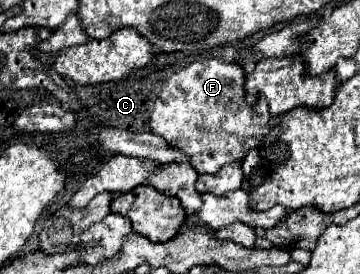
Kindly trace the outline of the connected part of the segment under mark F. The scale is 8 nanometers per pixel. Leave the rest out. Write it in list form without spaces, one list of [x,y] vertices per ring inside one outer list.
[[[211,59],[203,63],[191,63],[179,69],[161,89],[155,99],[155,107],[151,113],[151,131],[155,135],[165,137],[165,141],[187,153],[191,157],[191,165],[197,173],[217,173],[223,165],[231,161],[241,161],[249,149],[261,143],[265,135],[265,125],[271,119],[269,105],[263,95],[257,97],[255,105],[245,101],[245,69],[239,63],[227,63],[221,59]]]

